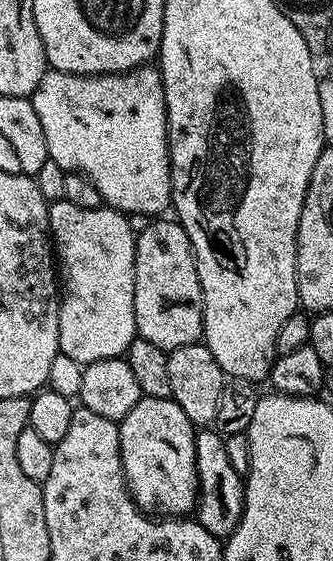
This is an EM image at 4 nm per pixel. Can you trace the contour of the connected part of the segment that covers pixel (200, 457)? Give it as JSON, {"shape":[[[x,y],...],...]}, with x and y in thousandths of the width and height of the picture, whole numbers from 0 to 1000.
{"shape":[[[607,765],[583,777],[589,786],[589,843],[595,845],[595,900],[589,923],[625,950],[649,959],[676,963],[703,952],[709,936],[727,920],[733,907],[733,866],[730,848],[697,836],[685,824],[685,800],[679,784],[640,765]]]}

